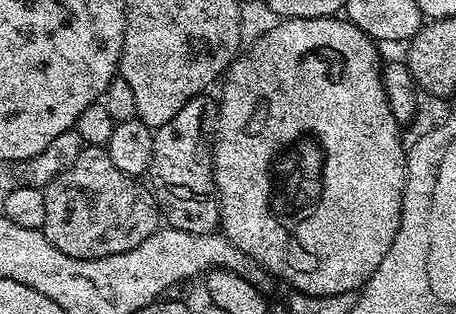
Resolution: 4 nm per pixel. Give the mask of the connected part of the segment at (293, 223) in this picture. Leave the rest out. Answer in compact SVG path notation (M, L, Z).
M332 16L329 18L284 18L276 21L274 24L276 26L272 30L265 31L248 50L246 47L236 57L235 61L227 67L225 77L221 82L221 87L223 86L223 99L217 102L217 110L219 106L219 135L214 135L213 149L211 151L211 179L215 181L215 196L219 203L219 226L223 235L235 244L237 248L241 248L241 252L245 252L245 256L249 256L259 266L263 266L280 283L288 282L292 286L290 288L292 291L308 294L313 297L358 292L367 283L369 276L373 276L373 272L377 272L377 264L381 264L381 260L385 260L385 252L389 252L389 247L393 244L393 236L397 236L397 228L401 224L403 189L405 188L405 180L407 179L407 150L405 149L405 142L403 146L402 136L399 135L401 133L399 122L393 116L393 112L389 112L389 100L383 87L383 71L381 69L381 61L379 62L380 47L374 38L370 38L368 34L361 32L361 28L357 28L343 16Z

